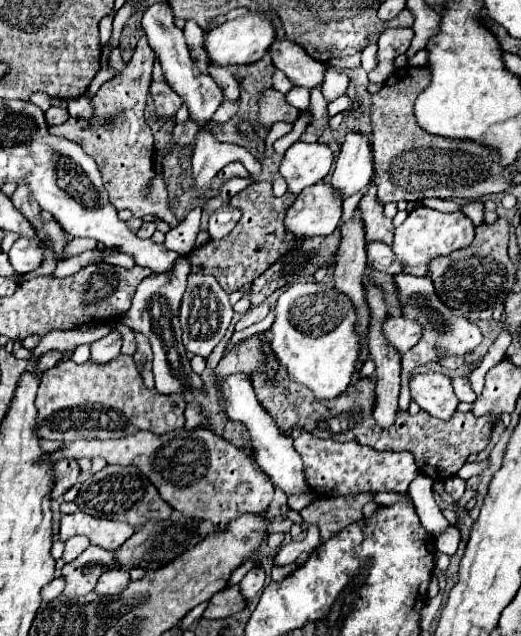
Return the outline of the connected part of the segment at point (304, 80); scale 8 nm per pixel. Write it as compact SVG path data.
M276 36L268 52L272 56L274 66L282 70L292 84L304 86L308 90L322 84L322 78L326 72L324 64L318 60L312 60L312 56L308 56L308 52L304 52L304 48L300 48L290 38Z

